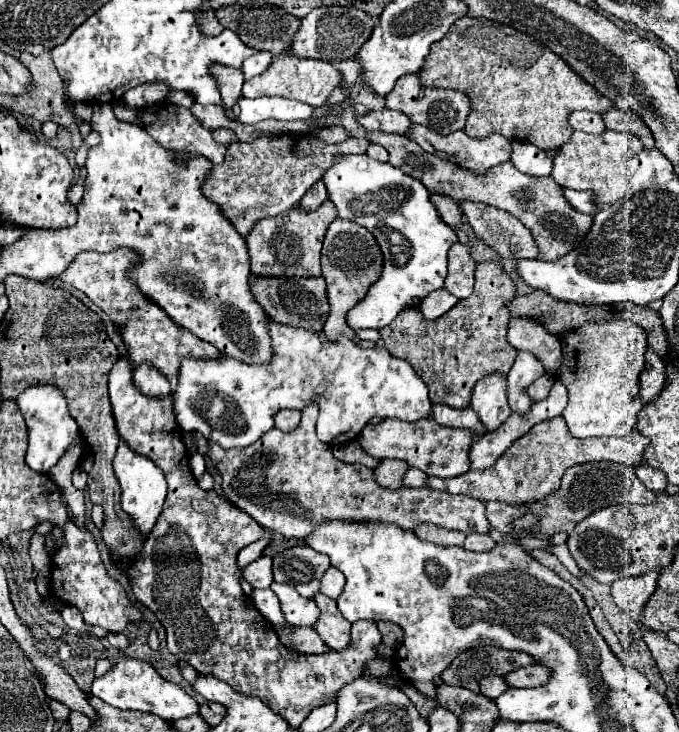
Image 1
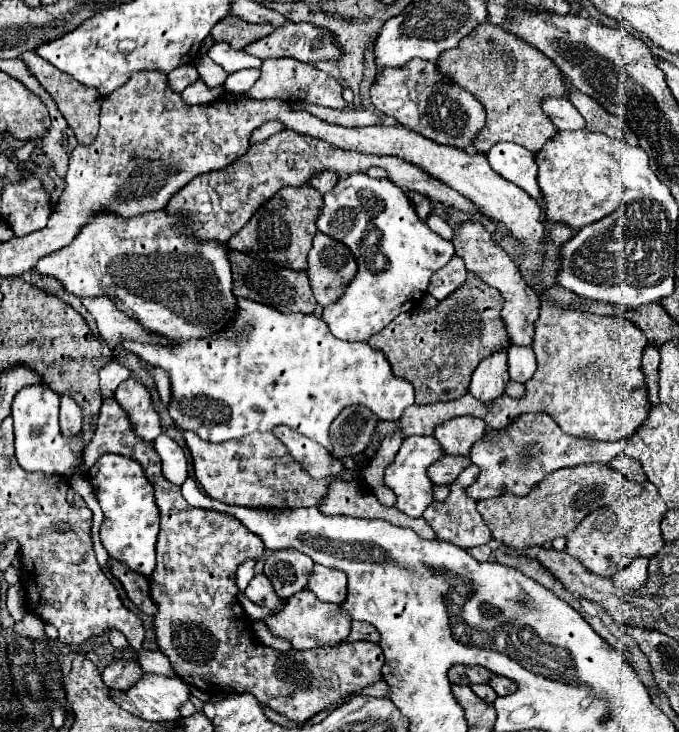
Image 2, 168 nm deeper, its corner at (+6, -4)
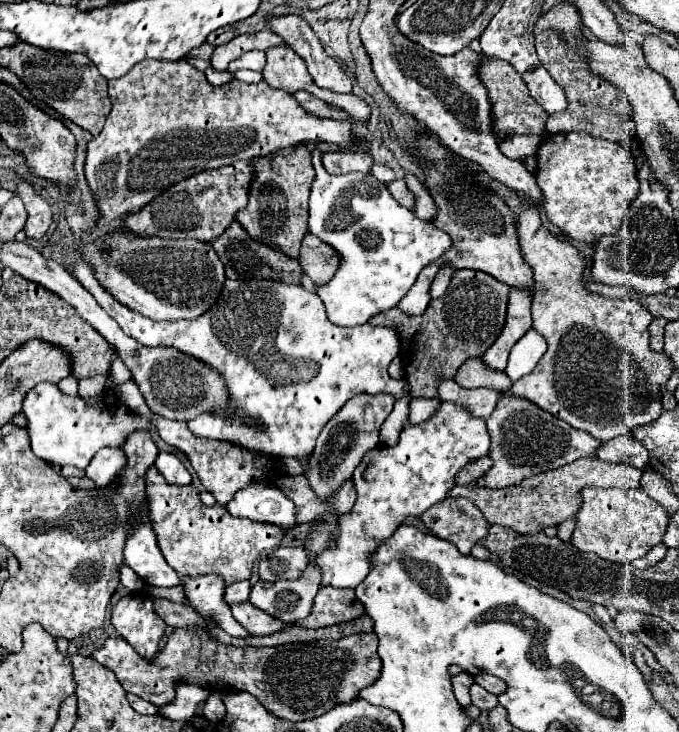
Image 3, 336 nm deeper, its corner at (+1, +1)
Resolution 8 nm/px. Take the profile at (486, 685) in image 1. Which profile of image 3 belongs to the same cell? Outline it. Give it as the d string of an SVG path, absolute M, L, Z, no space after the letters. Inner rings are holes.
M475 683L471 685L469 695L471 695L471 703L473 703L475 707L479 707L481 711L489 711L489 709L493 709L493 707L499 703L495 695L487 693L485 689L481 689L481 687L479 687L479 685L475 685Z

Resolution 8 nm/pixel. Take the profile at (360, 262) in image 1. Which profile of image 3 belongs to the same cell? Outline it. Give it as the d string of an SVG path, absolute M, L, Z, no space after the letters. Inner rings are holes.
M311 233L303 237L297 261L303 273L313 279L313 283L323 285L325 281L329 281L329 277L333 277L333 271L337 271L337 259L337 253Z

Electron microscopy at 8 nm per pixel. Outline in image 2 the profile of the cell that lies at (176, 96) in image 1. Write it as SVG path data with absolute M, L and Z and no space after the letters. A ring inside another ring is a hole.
M196 80L192 86L188 86L186 90L182 90L180 96L182 96L182 100L188 102L188 104L208 104L208 102L216 100L222 92L224 92L224 88L212 90L212 88L208 88L208 86L204 86L200 80Z

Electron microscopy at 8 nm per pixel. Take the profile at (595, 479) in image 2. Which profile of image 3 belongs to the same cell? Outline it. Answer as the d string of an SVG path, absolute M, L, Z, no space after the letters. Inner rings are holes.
M583 457L577 459L565 467L545 471L539 475L533 475L529 479L523 479L517 485L503 487L503 489L489 489L489 487L459 487L451 493L455 497L467 497L473 501L475 507L481 509L485 519L489 523L497 523L503 527L513 527L517 533L537 533L543 531L545 527L557 527L563 519L577 515L581 507L581 491L585 487L623 487L623 489L633 489L639 487L641 479L641 469L621 463L605 463L597 457Z

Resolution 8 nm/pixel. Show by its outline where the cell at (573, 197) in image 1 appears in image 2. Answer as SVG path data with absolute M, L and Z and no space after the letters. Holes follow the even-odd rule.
M500 142L488 152L488 160L490 160L490 166L500 176L510 180L524 192L532 194L536 198L536 202L540 206L544 206L544 200L542 200L542 194L538 188L538 182L536 182L536 174L538 174L536 156L530 150L526 150L524 146L518 146L518 144Z

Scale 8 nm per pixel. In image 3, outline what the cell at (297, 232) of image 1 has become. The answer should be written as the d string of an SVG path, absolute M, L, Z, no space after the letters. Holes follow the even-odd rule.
M297 143L297 149L293 149L291 155L269 155L251 161L255 177L249 185L249 203L245 209L241 209L241 213L237 211L235 217L253 239L297 259L301 237L307 233L307 201L309 187L315 177L311 151L305 145Z

